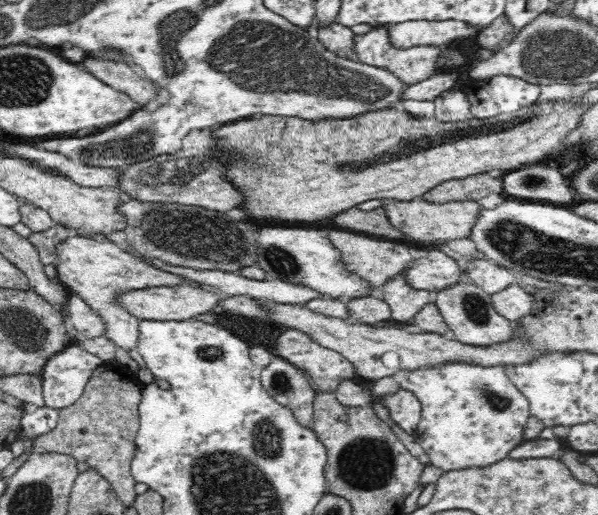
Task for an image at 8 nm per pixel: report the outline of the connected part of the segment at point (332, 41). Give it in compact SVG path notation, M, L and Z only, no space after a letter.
M333 23L329 27L316 25L312 28L312 32L331 53L341 59L362 62L357 50L355 50L355 34L350 27L345 27L339 23Z

